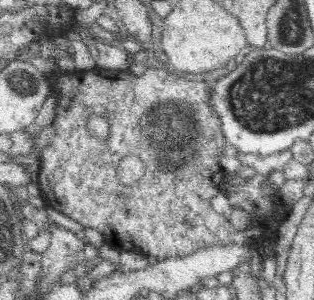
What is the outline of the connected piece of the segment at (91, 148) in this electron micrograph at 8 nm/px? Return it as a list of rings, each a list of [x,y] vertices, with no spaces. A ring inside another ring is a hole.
[[[102,68],[82,72],[54,72],[50,77],[48,95],[57,98],[57,107],[54,120],[51,123],[54,127],[54,137],[49,140],[49,144],[41,151],[39,157],[39,170],[37,171],[38,185],[41,190],[40,196],[47,203],[52,212],[64,213],[72,219],[78,221],[84,228],[94,228],[103,233],[104,242],[119,251],[139,251],[144,255],[153,255],[158,259],[169,259],[170,257],[185,257],[200,250],[200,245],[224,247],[224,245],[242,245],[249,247],[255,245],[260,239],[262,232],[256,228],[248,230],[236,230],[223,215],[217,213],[210,206],[210,200],[218,193],[225,193],[223,178],[225,171],[222,169],[217,157],[221,153],[221,148],[227,143],[221,135],[220,120],[217,119],[216,112],[208,105],[210,92],[208,85],[200,85],[200,81],[180,81],[180,77],[168,77],[164,71],[147,70],[142,75],[134,75],[127,70],[104,70]],[[99,114],[109,121],[109,134],[105,138],[94,135],[92,129],[88,128],[88,117]]]

